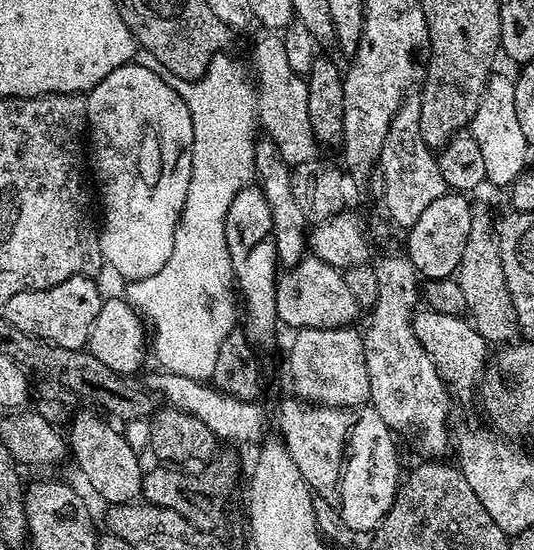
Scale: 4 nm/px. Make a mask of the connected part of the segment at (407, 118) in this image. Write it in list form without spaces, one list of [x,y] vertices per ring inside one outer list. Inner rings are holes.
[[[417,96],[406,97],[401,103],[387,130],[387,137],[383,142],[378,162],[386,180],[383,205],[385,205],[386,212],[393,217],[394,224],[402,228],[413,226],[415,220],[419,220],[420,214],[432,202],[439,200],[439,196],[447,192],[443,172],[439,172],[437,154],[430,150],[423,140],[423,132],[420,131],[420,107],[421,99]],[[397,142],[401,142],[401,154],[397,154]]]

